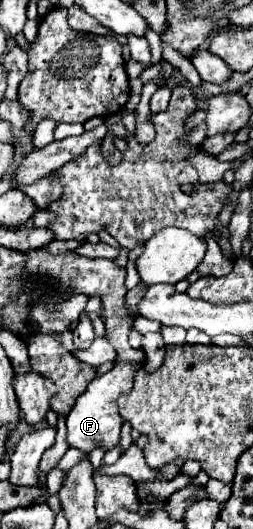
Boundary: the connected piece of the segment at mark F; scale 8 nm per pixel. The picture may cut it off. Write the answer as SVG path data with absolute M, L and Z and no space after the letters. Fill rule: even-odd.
M117 363L109 373L95 377L85 393L75 401L73 409L67 415L67 443L69 447L75 447L79 451L93 451L95 447L105 447L111 449L119 443L119 431L123 425L123 419L119 415L119 405L117 399L121 395L129 395L133 387L133 375L139 371L143 363Z

